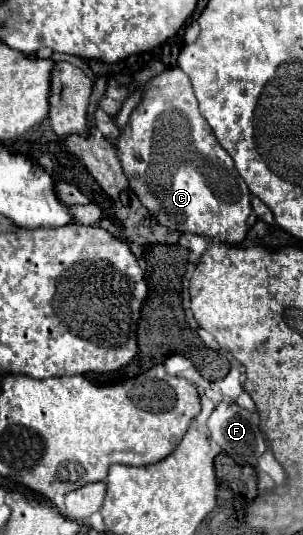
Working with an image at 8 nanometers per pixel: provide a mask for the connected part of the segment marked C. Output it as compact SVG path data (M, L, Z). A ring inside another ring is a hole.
M167 70L145 86L139 106L131 112L127 126L121 130L117 154L129 186L139 196L141 204L157 216L159 224L167 226L169 230L191 232L225 244L235 244L245 238L247 216L251 212L251 192L235 170L233 158L221 148L211 126L201 116L191 80L183 70Z

